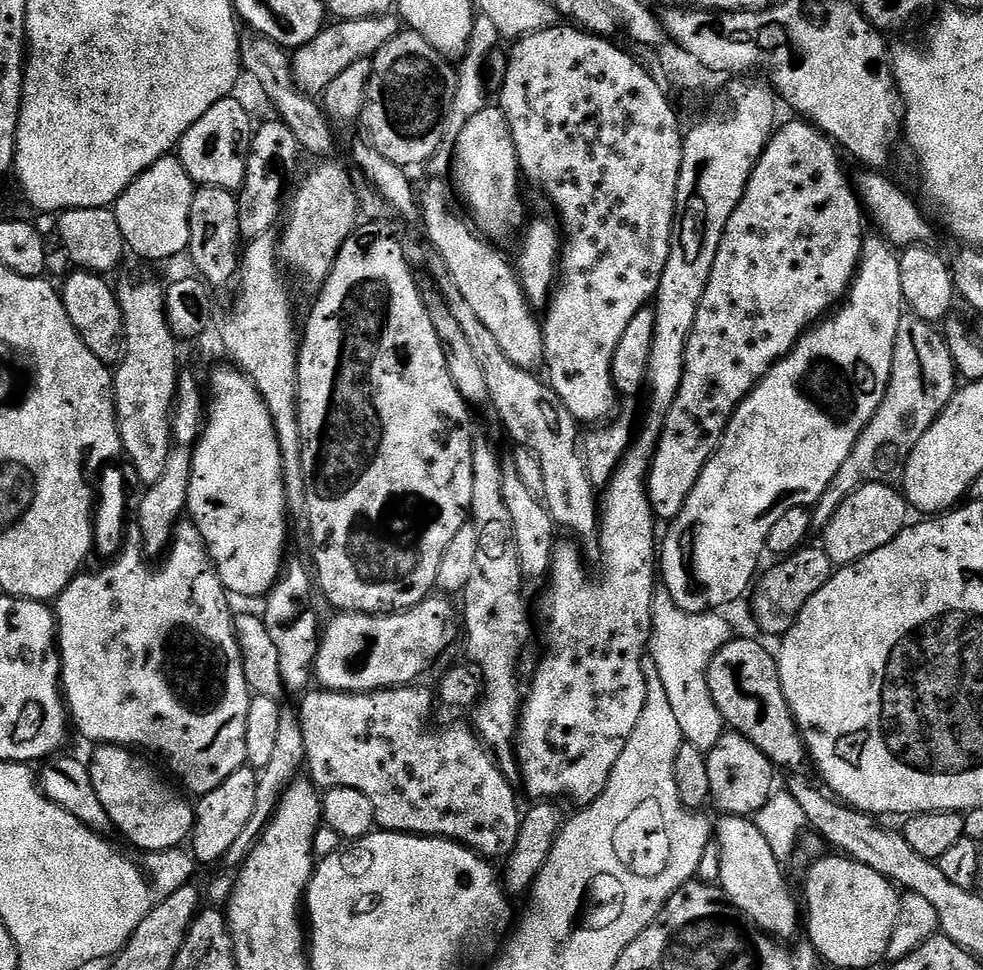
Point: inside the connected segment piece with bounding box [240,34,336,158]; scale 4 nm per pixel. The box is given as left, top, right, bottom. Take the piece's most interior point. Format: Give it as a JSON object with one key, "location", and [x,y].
{"location":[270,65]}

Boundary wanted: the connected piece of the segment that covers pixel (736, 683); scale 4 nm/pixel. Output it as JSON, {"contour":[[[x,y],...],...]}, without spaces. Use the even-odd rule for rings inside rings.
{"contour":[[[733,638],[710,662],[708,690],[731,731],[744,735],[777,769],[800,770],[809,759],[808,749],[784,697],[776,661],[758,641]]]}

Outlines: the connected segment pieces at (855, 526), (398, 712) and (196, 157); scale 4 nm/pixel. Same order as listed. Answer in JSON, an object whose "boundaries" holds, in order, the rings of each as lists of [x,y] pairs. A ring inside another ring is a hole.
{"boundaries":[[[[891,484],[862,486],[854,490],[854,494],[850,494],[850,498],[842,502],[842,506],[838,506],[838,510],[834,510],[834,518],[830,518],[828,525],[823,528],[823,550],[831,558],[833,565],[843,566],[858,562],[866,558],[866,554],[882,550],[886,542],[896,537],[909,523],[908,512],[910,513],[910,505],[899,487]]],[[[420,687],[383,688],[377,692],[305,691],[302,734],[306,738],[306,772],[311,783],[324,790],[362,790],[374,806],[377,825],[385,832],[439,836],[464,844],[485,858],[506,858],[518,842],[522,815],[521,809],[516,809],[513,783],[504,777],[491,752],[469,725],[468,729],[464,724],[452,724],[441,732],[428,725],[434,696]]],[[[230,95],[225,100],[214,102],[190,130],[180,139],[178,159],[190,174],[193,185],[206,188],[225,188],[235,193],[244,185],[246,178],[246,158],[250,150],[250,142],[254,131],[252,116],[244,109],[244,104]]]]}

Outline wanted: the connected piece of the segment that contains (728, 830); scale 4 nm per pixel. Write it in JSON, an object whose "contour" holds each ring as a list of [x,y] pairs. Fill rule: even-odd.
{"contour":[[[721,815],[714,824],[714,843],[721,856],[721,876],[719,887],[722,889],[727,901],[748,921],[749,924],[768,933],[769,936],[781,941],[788,939],[796,932],[796,927],[801,927],[802,920],[796,917],[796,900],[792,897],[792,888],[784,877],[782,862],[774,858],[774,850],[766,842],[762,830],[758,830],[755,819],[746,816]]]}

